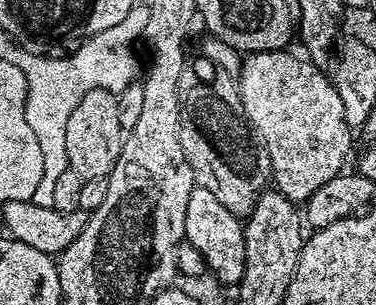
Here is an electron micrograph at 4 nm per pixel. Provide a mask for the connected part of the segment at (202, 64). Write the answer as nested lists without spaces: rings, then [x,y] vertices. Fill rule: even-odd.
[[[197,57],[189,62],[178,81],[178,109],[181,119],[181,143],[185,162],[190,165],[196,178],[197,187],[210,189],[230,213],[247,217],[254,209],[258,197],[269,190],[272,183],[272,162],[260,142],[253,126],[244,115],[237,80],[233,72],[218,67],[210,59]]]

